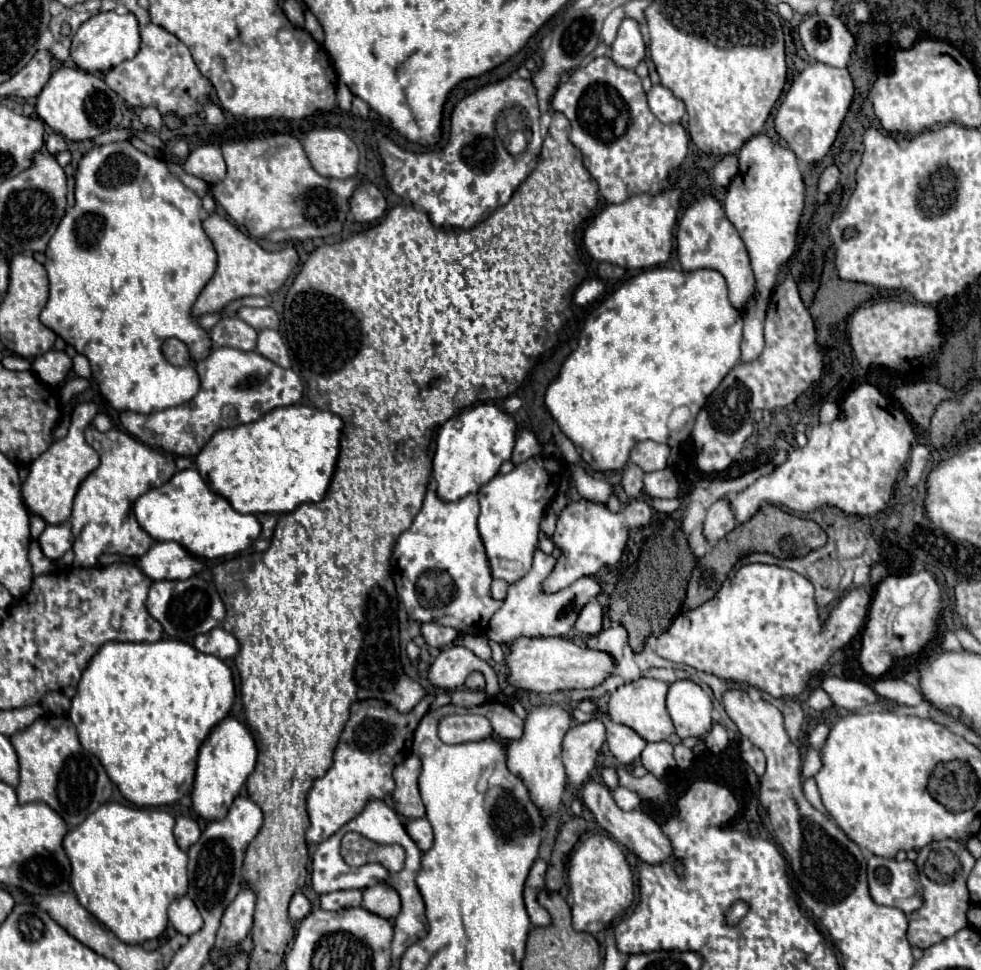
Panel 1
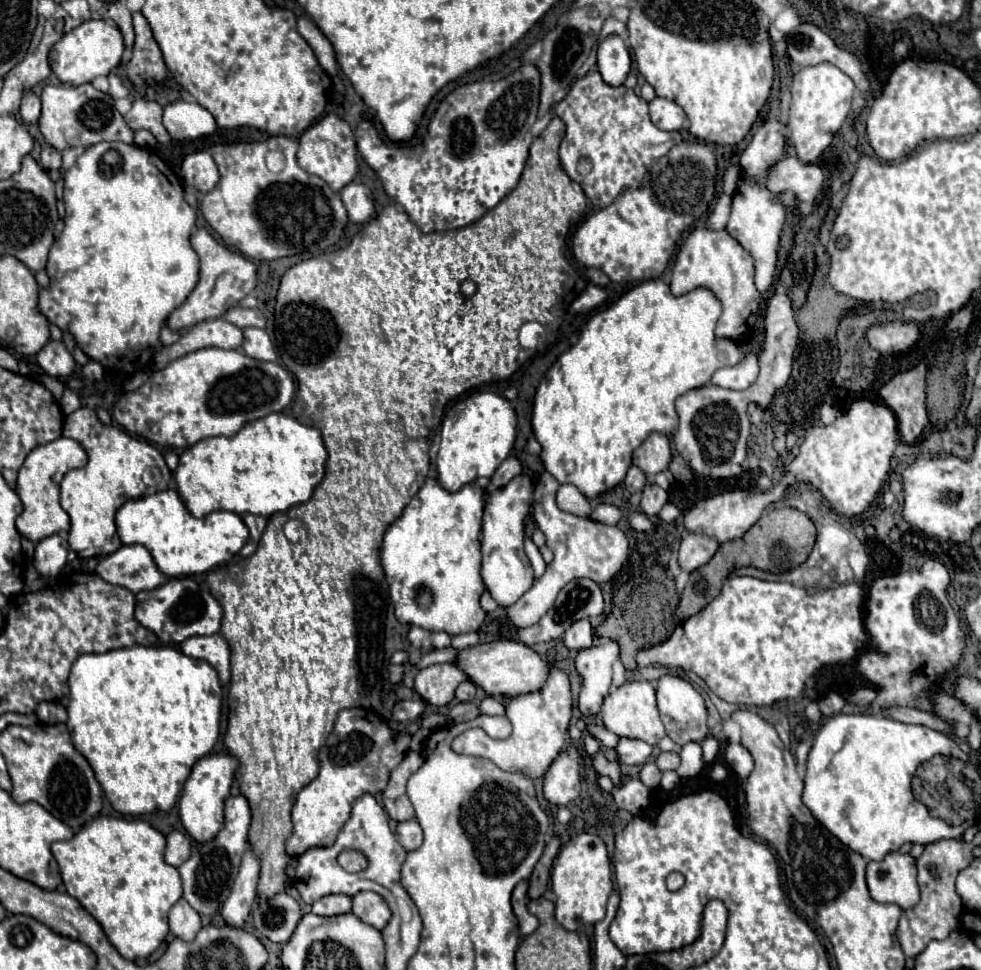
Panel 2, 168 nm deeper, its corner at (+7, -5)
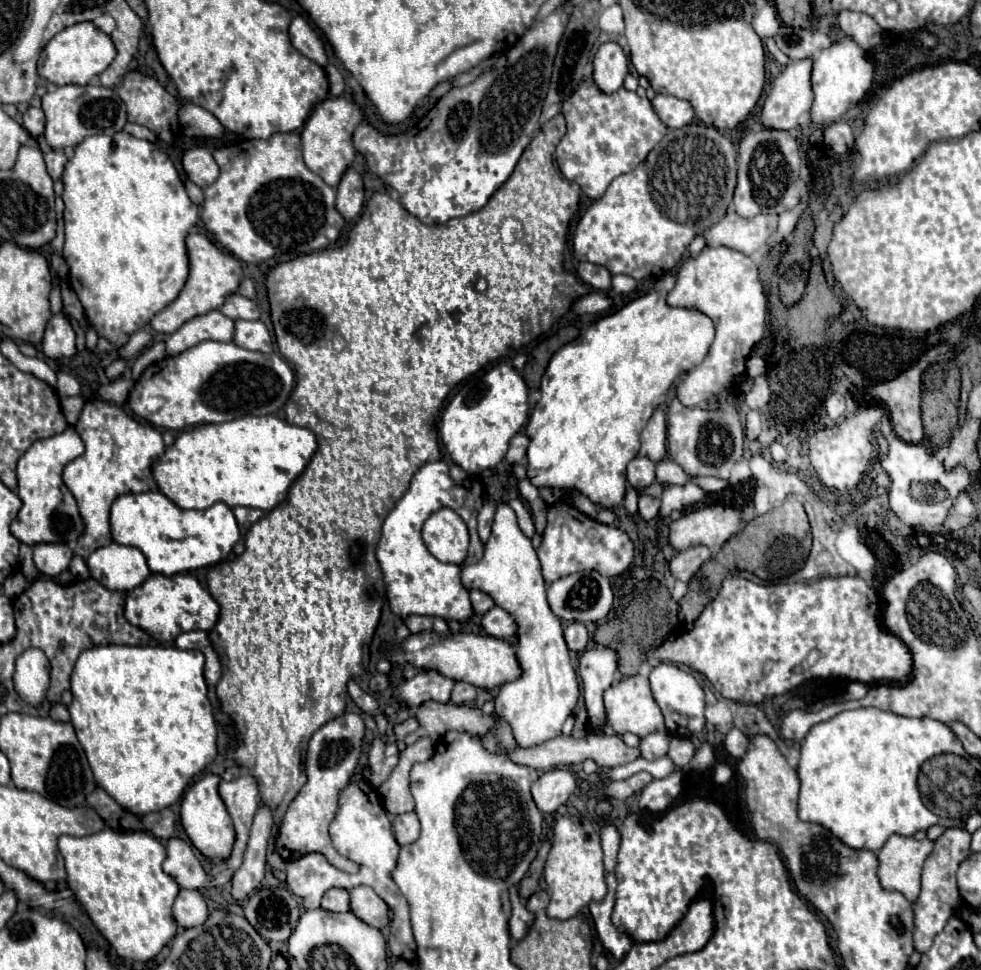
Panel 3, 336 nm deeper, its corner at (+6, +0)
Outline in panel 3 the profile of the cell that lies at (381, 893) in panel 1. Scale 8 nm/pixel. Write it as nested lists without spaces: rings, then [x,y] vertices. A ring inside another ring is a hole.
[[[358,885],[356,889],[350,889],[350,911],[356,913],[360,921],[376,929],[384,929],[390,923],[388,905],[366,885]]]

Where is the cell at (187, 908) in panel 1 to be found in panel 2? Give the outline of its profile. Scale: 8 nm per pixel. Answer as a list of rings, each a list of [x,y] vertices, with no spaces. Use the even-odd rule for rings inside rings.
[[[179,900],[169,910],[169,930],[179,940],[193,940],[197,932],[201,930],[201,918],[199,914],[187,904],[187,900]]]

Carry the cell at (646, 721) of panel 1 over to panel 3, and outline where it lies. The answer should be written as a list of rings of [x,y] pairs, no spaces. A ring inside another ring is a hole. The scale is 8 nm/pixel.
[[[632,675],[622,679],[620,683],[614,683],[606,693],[604,693],[604,705],[606,705],[606,715],[608,715],[608,725],[618,733],[634,733],[638,737],[646,737],[656,731],[664,731],[664,717],[660,707],[656,705],[648,679],[642,675]]]

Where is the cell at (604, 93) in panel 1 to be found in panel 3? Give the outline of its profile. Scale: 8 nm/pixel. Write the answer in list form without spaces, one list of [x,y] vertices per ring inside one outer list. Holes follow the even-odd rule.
[[[592,79],[582,81],[580,87],[564,101],[562,115],[566,117],[568,131],[556,147],[556,163],[558,163],[560,171],[564,173],[564,177],[568,181],[576,181],[580,185],[582,193],[588,195],[590,199],[600,199],[614,177],[636,169],[668,131],[666,125],[660,121],[660,117],[654,113],[652,105],[646,97],[638,97],[634,91],[628,91],[624,87],[606,95],[594,85]]]

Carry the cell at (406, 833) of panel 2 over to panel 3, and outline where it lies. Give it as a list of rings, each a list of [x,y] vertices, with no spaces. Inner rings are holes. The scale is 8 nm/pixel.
[[[416,813],[396,815],[396,819],[392,821],[392,831],[394,831],[394,837],[400,845],[414,843],[420,835],[420,821],[418,821]]]

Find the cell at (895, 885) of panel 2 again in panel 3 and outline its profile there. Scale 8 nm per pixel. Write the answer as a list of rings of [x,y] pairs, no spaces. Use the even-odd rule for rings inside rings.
[[[892,835],[880,849],[878,879],[886,889],[900,891],[910,903],[920,893],[920,875],[926,857],[932,853],[934,841]]]

